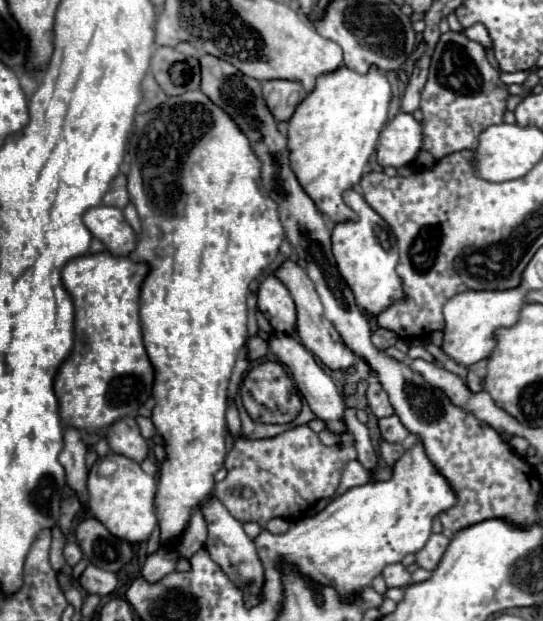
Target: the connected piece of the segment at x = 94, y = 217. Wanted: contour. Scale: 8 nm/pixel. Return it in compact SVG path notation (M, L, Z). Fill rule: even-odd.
M96 206L84 214L84 224L94 238L102 240L108 252L116 256L128 256L136 246L136 232L124 220L120 208Z

